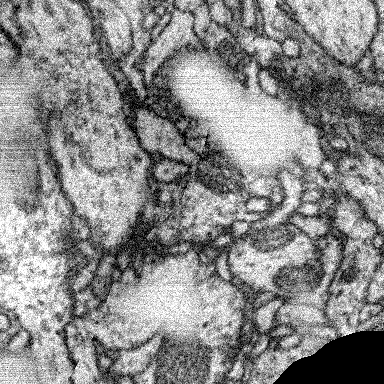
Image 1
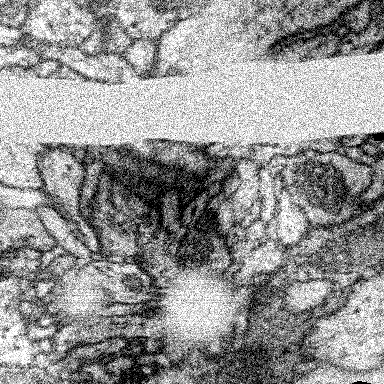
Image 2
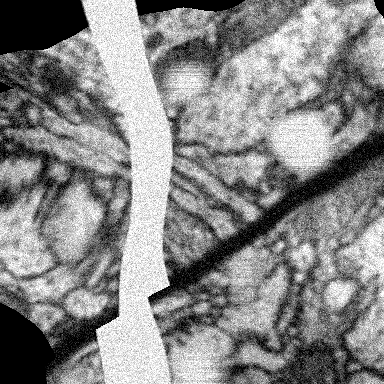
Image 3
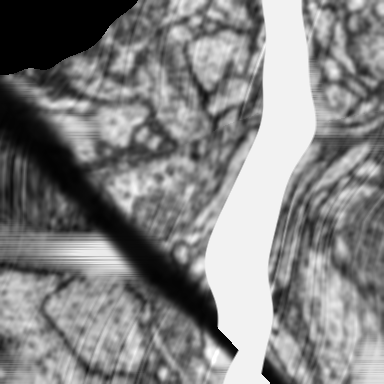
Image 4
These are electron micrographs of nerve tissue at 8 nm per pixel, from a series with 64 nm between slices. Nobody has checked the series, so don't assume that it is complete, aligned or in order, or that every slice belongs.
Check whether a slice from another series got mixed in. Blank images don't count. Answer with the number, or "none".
none

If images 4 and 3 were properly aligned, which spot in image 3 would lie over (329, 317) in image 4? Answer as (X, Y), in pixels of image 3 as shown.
(245, 101)

